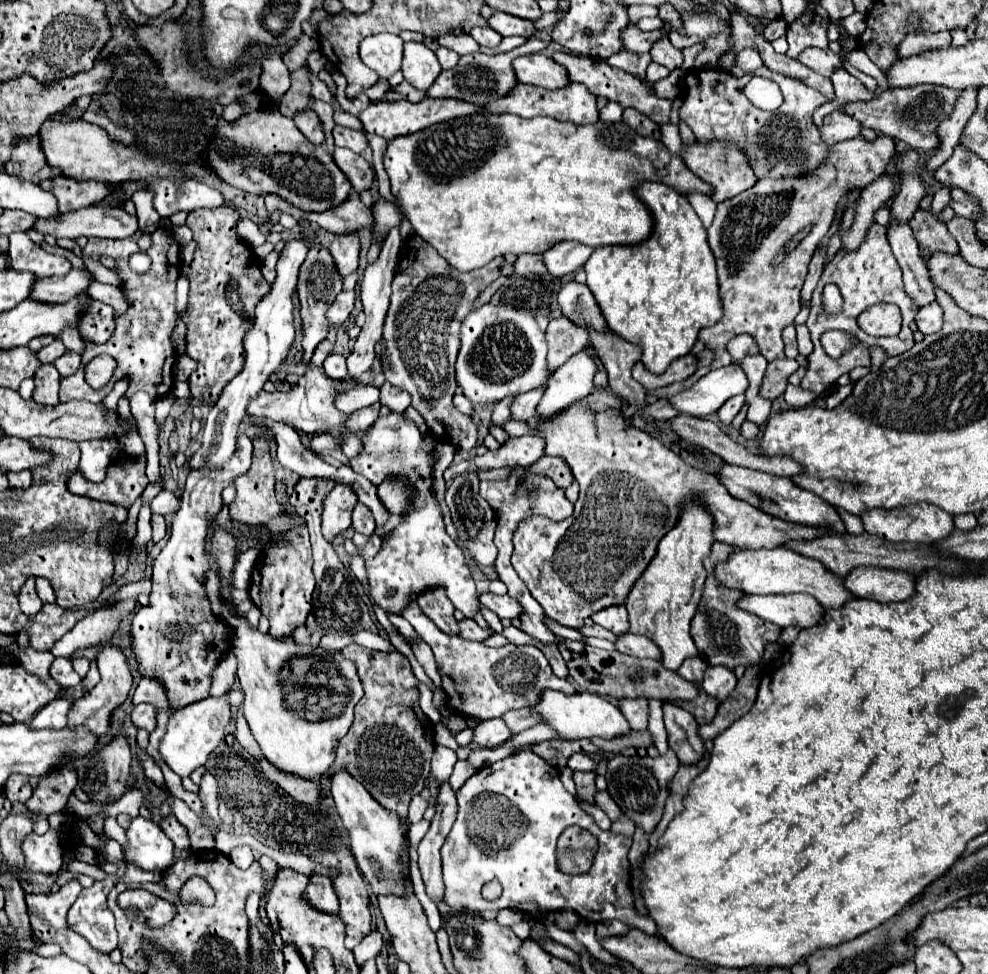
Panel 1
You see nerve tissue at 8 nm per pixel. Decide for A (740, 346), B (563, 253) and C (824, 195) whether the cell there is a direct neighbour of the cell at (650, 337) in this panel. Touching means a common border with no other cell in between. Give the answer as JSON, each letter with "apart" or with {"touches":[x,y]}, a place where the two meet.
{"A":"apart","B":{"touches":[589,258]},"C":{"touches":[718,284]}}

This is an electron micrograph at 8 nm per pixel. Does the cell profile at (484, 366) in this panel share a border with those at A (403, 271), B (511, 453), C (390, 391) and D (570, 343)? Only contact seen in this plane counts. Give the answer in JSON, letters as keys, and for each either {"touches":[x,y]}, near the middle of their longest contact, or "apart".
{"A":{"touches":[458,349]},"B":"apart","C":"apart","D":{"touches":[547,352]}}

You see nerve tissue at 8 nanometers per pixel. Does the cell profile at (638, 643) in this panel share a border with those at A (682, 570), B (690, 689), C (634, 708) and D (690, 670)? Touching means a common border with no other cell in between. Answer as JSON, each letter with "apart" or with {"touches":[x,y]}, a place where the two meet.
{"A":{"touches":[649,639]},"B":{"touches":[637,657]},"C":"apart","D":"apart"}

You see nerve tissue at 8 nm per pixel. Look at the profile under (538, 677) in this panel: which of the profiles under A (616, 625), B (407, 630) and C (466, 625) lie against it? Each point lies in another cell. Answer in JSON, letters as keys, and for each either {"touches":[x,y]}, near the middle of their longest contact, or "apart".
{"A":"apart","B":{"touches":[412,626]},"C":{"touches":[470,639]}}

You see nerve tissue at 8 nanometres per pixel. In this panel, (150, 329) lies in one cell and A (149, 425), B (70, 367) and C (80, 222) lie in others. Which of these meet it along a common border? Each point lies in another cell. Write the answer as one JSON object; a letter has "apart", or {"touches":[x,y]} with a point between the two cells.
{"A":{"touches":[143,391]},"B":{"touches":[76,371]},"C":{"touches":[113,238]}}

